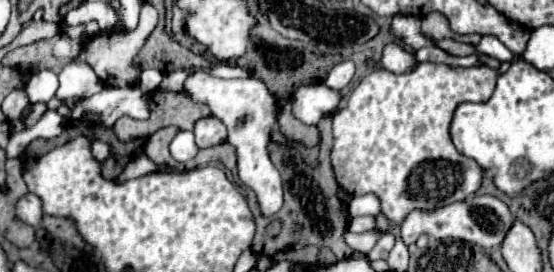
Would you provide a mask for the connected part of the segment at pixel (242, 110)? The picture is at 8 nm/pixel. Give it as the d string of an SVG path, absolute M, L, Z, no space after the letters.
M196 71L184 81L184 93L194 103L208 105L212 117L220 119L226 125L228 129L226 143L230 143L236 149L240 181L256 193L264 217L276 215L284 205L284 187L282 187L280 173L276 171L276 167L272 167L272 161L268 159L270 127L276 123L278 109L276 109L276 99L268 91L266 83L256 77L220 79L204 71Z

